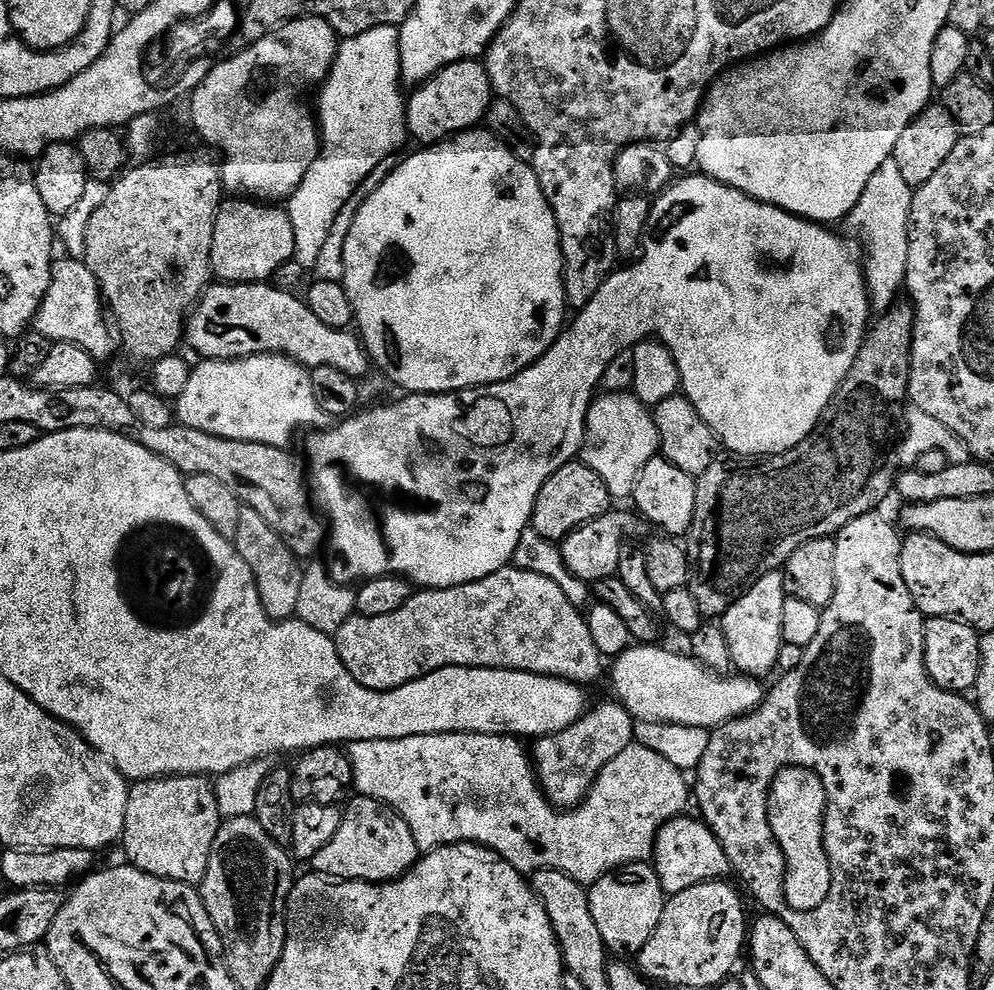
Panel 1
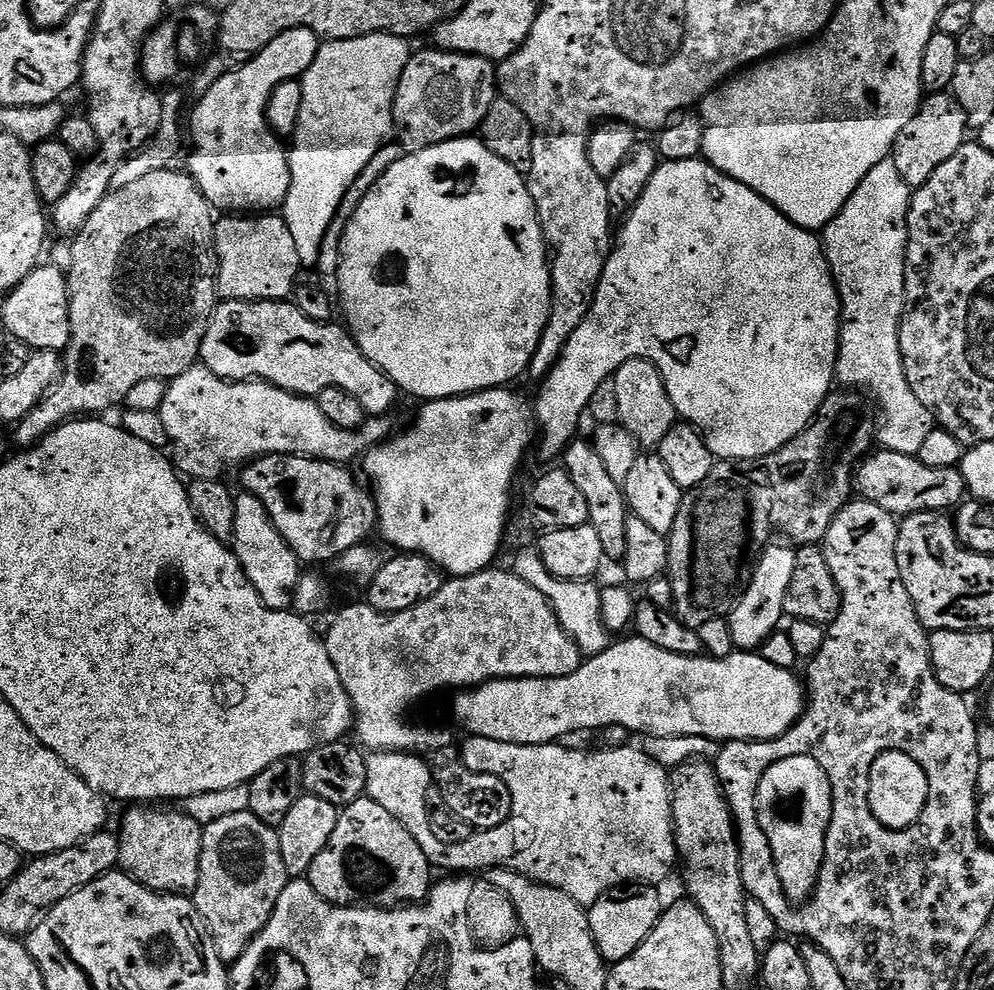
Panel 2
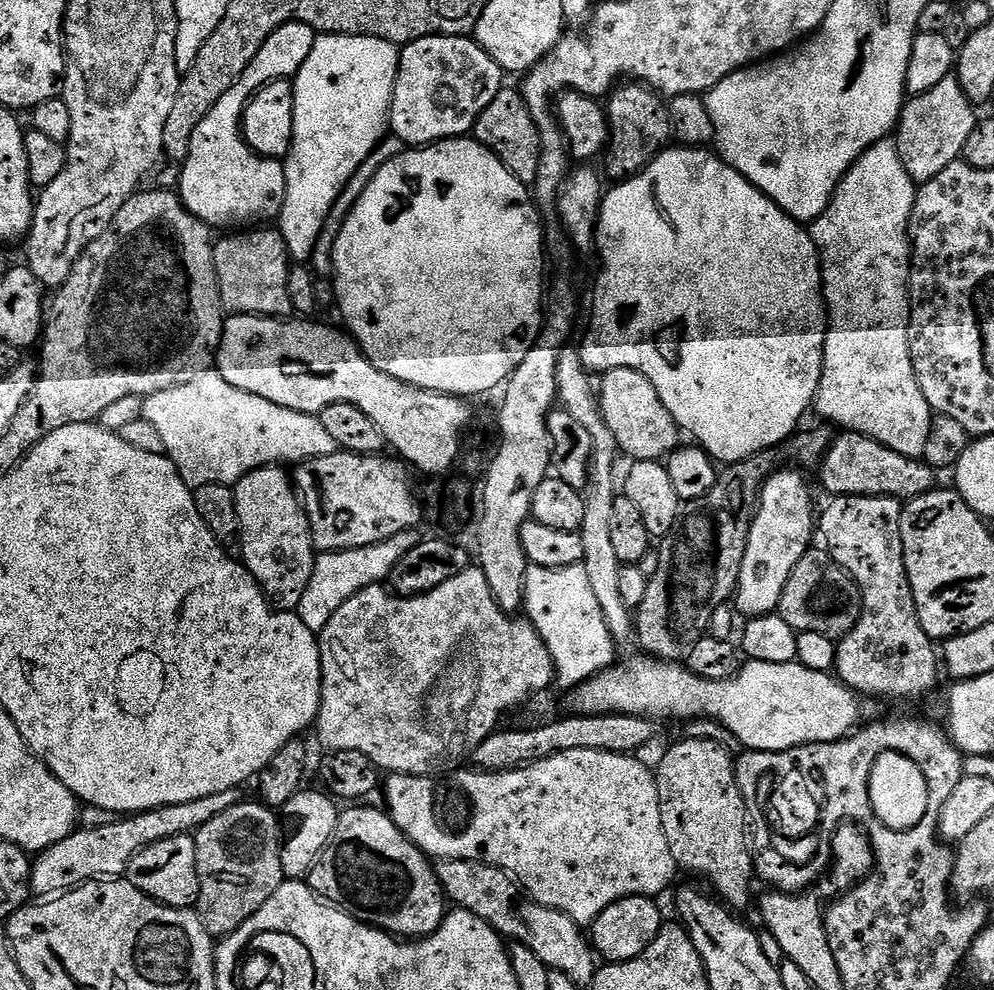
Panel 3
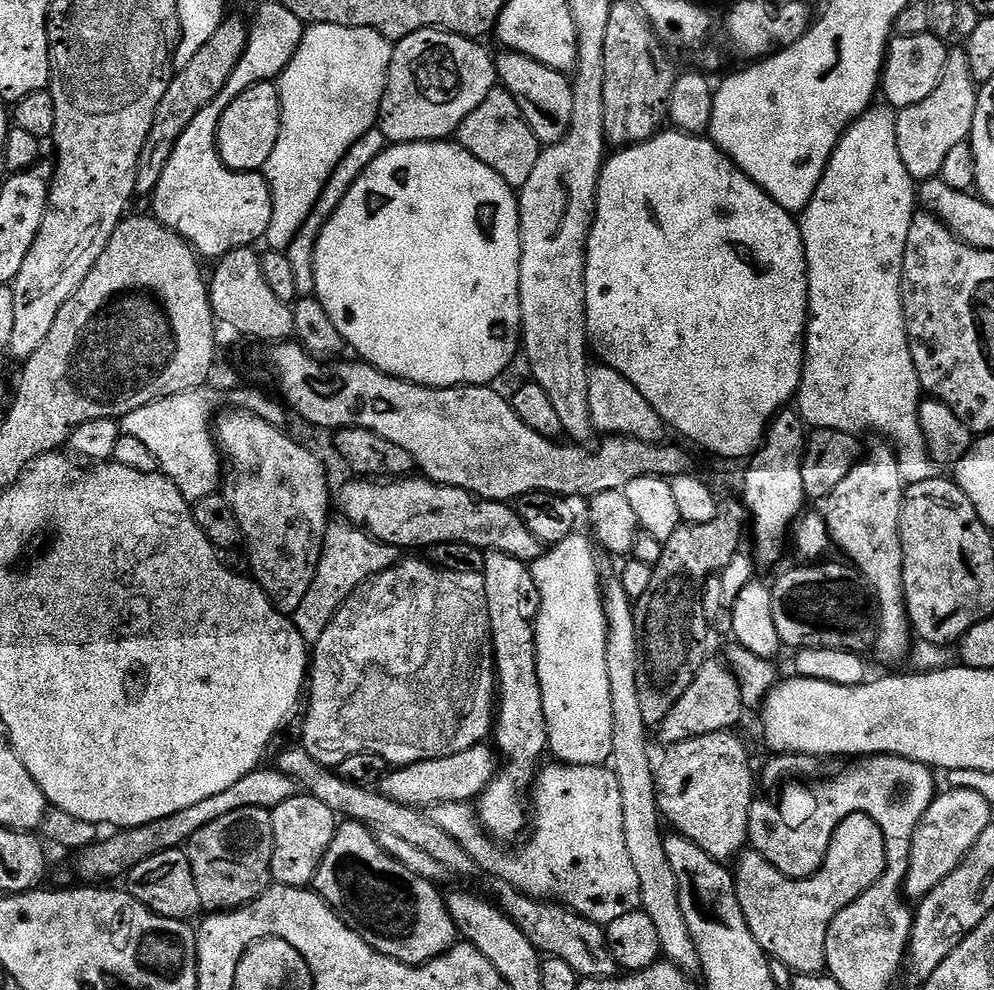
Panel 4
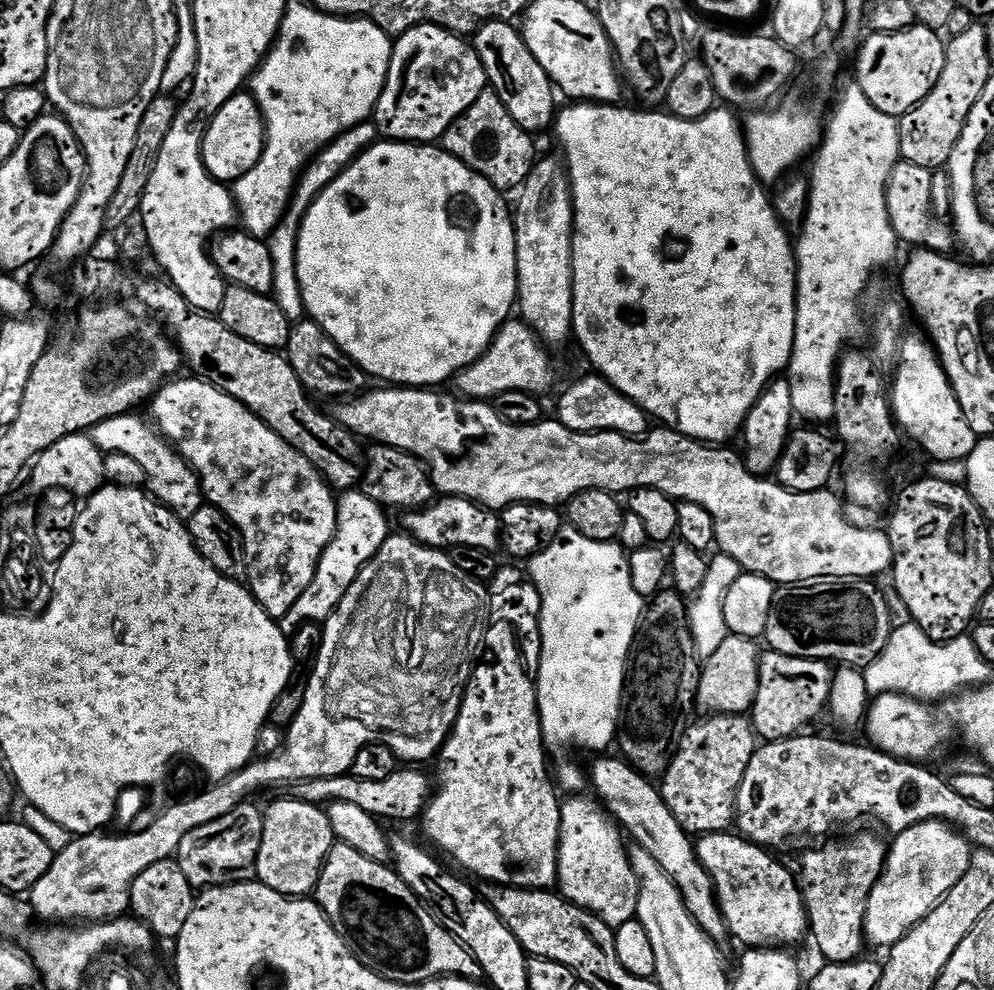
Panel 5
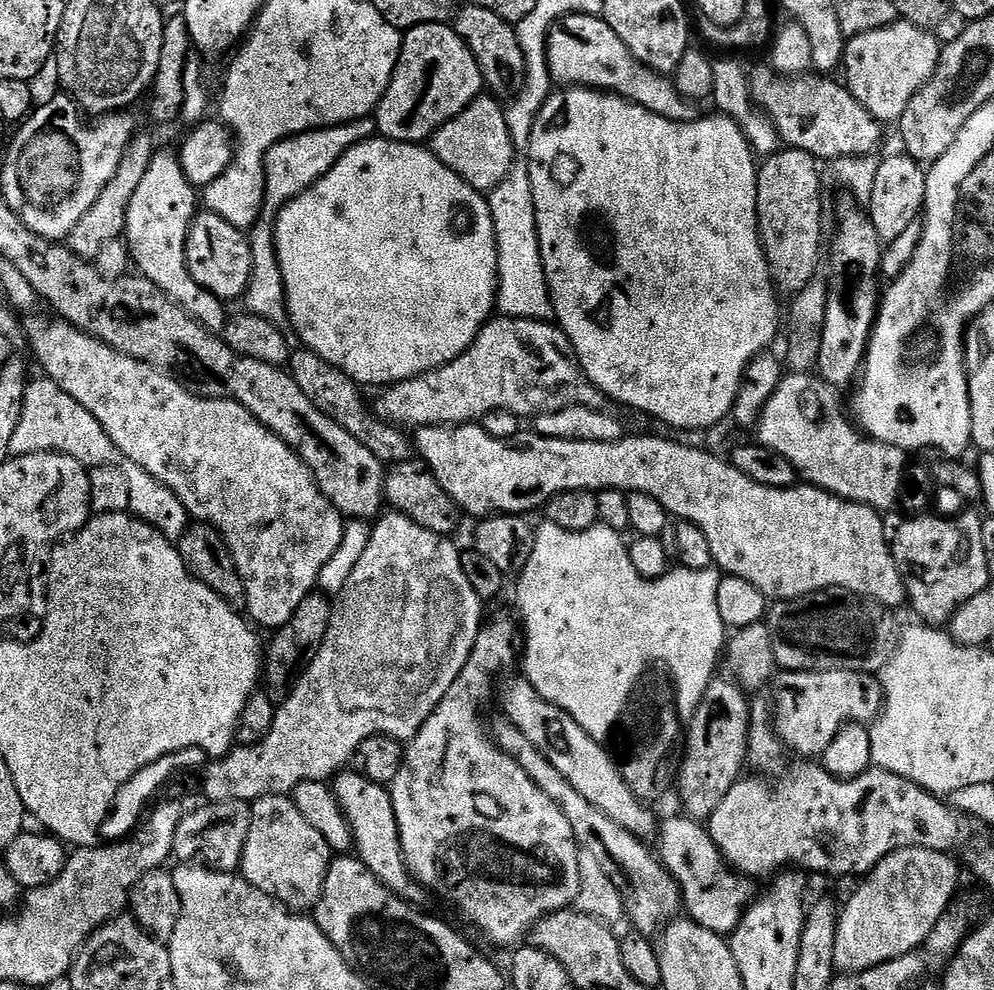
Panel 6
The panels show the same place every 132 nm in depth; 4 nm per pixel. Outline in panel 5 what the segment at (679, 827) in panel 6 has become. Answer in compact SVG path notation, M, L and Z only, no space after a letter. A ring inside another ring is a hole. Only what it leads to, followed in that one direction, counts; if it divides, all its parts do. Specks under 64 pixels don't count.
M731 831L701 836L695 845L698 858L716 888L716 901L720 903L731 939L741 940L745 949L784 950L792 946L788 944L796 944L809 935L808 912L795 875L790 874L789 869L787 872L769 849Z

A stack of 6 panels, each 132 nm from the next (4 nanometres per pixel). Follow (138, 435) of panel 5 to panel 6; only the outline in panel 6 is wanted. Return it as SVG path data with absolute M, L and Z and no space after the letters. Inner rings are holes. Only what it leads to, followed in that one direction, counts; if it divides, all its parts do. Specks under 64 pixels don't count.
M47 378L39 379L36 381L33 379L24 389L22 418L18 422L18 430L14 430L14 438L10 438L11 455L29 456L35 452L61 452L64 456L74 457L79 464L83 464L89 469L98 466L110 466L111 464L118 466L126 474L126 482L130 482L131 515L138 516L150 526L157 528L166 539L173 542L179 541L190 523L186 506L182 506L182 502L166 485L155 480L142 466L138 466L138 462L126 458L126 454L122 454L122 450L110 440L106 430L98 422L98 418L94 418L94 414L90 414L90 410L86 410L86 406L74 402L74 398L70 398L70 394L63 392L52 380Z

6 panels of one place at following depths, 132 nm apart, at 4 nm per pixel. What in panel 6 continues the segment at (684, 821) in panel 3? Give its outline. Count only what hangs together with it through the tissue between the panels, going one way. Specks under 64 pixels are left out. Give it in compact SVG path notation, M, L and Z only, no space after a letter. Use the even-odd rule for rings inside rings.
M717 674L702 698L696 713L686 724L686 743L678 769L678 792L684 803L683 811L697 822L707 821L718 810L718 802L730 794L730 790L741 779L748 758L748 728L752 724L752 706L749 693L745 692L731 675Z

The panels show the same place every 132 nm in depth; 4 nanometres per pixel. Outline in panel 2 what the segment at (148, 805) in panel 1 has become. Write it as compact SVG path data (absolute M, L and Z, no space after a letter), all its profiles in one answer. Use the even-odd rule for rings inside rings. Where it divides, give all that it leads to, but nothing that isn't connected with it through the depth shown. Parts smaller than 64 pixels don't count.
M132 806L120 824L119 867L153 892L195 893L200 881L200 855L204 828L182 810L167 812L164 806Z

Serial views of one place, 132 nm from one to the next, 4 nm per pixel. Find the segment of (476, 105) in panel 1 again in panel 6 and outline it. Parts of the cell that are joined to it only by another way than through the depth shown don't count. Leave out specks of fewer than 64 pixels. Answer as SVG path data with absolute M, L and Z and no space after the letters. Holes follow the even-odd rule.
M441 22L409 28L402 36L400 57L390 78L390 86L374 113L376 131L385 140L420 144L433 136L447 120L457 116L466 106L470 106L470 102L475 96L481 95L484 87L484 75L480 72L480 64L455 27Z

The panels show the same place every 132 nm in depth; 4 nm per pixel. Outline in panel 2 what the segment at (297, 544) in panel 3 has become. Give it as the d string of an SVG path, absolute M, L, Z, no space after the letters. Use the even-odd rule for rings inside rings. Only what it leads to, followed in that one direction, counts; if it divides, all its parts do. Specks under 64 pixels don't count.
M241 491L236 496L234 534L230 547L240 560L240 565L244 567L248 581L254 586L254 590L258 590L267 608L282 612L293 607L295 590L302 575L300 560L274 526L266 506L262 506L258 498L254 498L246 491Z

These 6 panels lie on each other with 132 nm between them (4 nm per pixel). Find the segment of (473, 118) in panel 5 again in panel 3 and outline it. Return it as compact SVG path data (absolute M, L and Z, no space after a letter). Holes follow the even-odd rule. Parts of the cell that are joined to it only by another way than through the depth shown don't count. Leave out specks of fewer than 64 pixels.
M505 86L482 110L482 114L476 119L474 138L482 146L486 146L522 183L529 186L535 185L538 174L538 162L540 161L540 131L526 106L523 95L516 92L511 86Z

